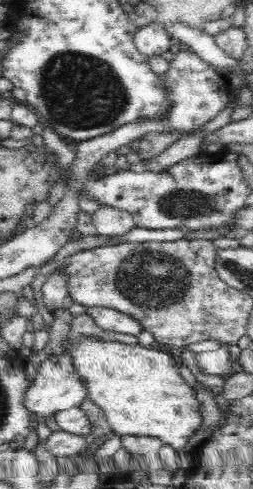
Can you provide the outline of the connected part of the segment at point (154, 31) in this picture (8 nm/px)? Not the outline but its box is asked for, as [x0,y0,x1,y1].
[134,19,170,59]

